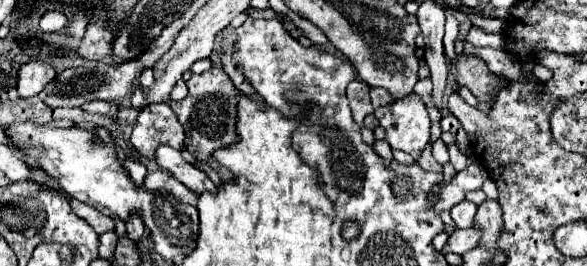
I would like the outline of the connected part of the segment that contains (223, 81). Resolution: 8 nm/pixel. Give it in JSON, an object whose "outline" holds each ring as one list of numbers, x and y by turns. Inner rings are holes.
{"outline":[[210,69,200,75,192,75,186,81,186,85,188,85,186,99,172,101,170,107,178,115,186,131,184,149,188,149,196,159,212,163,210,157,216,149,228,147,238,141,238,135,236,135,236,93,238,89,234,87,230,77,226,77,222,69]]}

